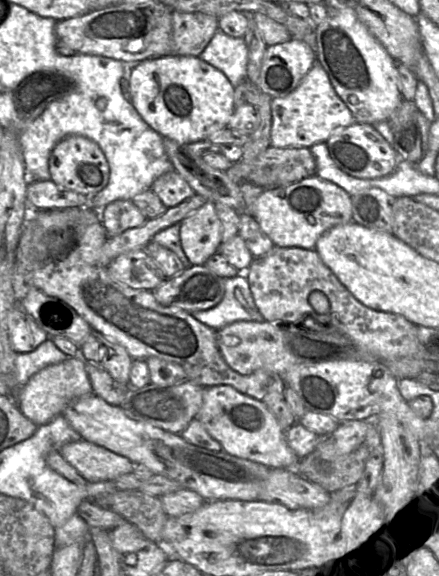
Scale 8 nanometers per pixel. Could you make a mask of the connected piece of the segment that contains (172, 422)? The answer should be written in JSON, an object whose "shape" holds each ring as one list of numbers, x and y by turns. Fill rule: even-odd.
{"shape":[[185,380,174,386,162,387,149,383,142,388,130,388,120,407,139,420,151,423,165,431,181,434,196,419,202,406,204,387]]}

